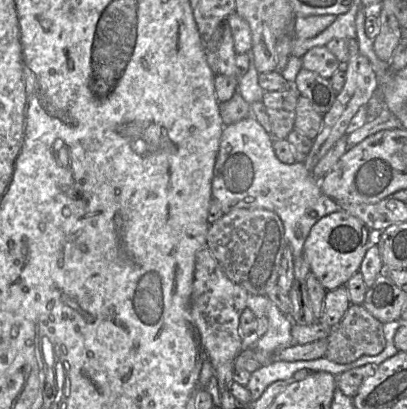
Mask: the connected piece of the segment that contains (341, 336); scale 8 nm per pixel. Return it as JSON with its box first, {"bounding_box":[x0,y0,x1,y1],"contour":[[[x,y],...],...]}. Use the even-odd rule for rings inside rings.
{"bounding_box":[325,304,386,364],"contour":[[[363,304],[349,306],[342,320],[332,328],[327,342],[325,357],[338,364],[351,363],[366,355],[378,355],[386,346],[383,323],[370,314]]]}

